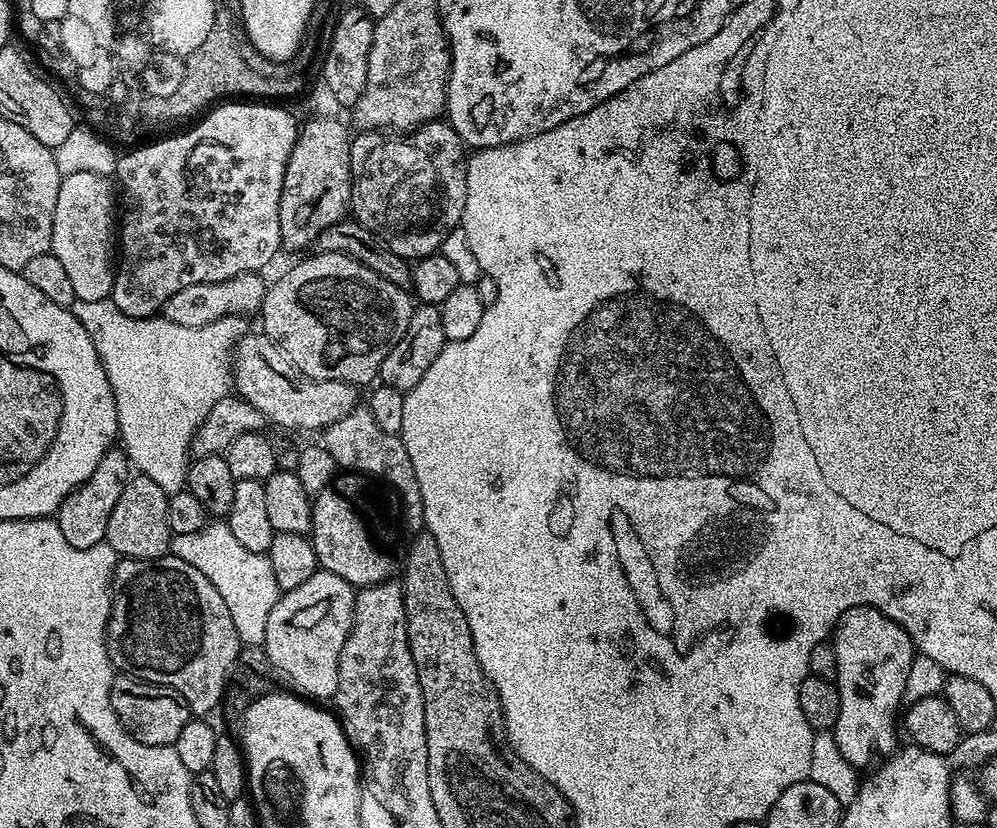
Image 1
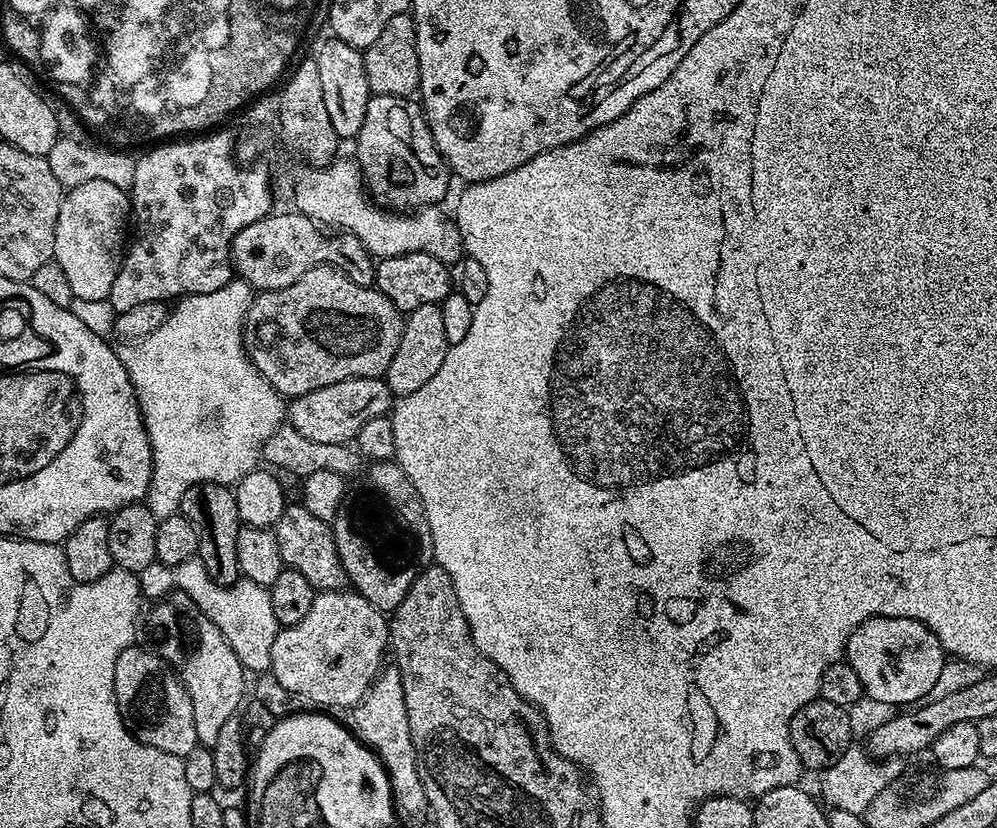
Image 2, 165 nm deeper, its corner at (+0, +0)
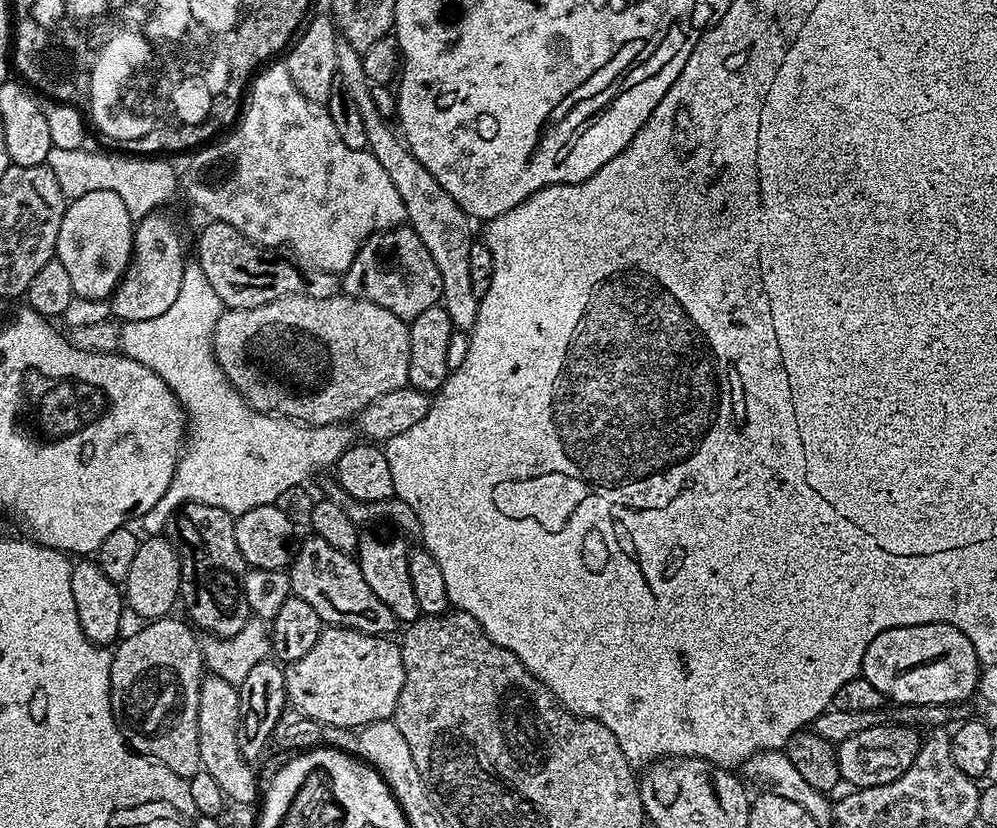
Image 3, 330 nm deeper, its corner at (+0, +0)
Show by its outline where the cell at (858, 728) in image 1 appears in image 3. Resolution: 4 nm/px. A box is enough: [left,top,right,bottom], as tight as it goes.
[862,624,981,705]

